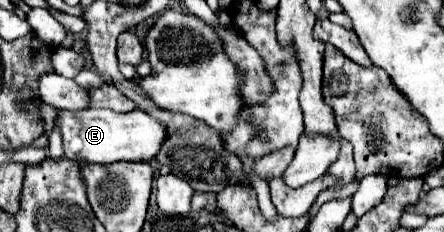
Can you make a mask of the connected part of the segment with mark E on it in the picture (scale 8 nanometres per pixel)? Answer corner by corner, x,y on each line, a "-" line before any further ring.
55,110
55,126
63,138
63,156
67,160
111,164
121,160
151,160
165,140
165,126
153,120
143,110
113,112
113,110

